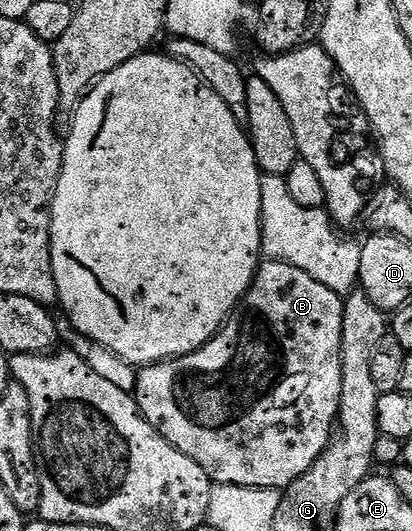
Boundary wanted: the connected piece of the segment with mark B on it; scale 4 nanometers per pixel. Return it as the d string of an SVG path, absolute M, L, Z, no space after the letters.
M273 263L271 269L277 275L258 270L239 314L230 315L211 341L190 355L151 363L137 372L135 395L141 416L179 453L187 453L214 484L290 487L315 465L337 426L343 389L344 298L286 263Z

